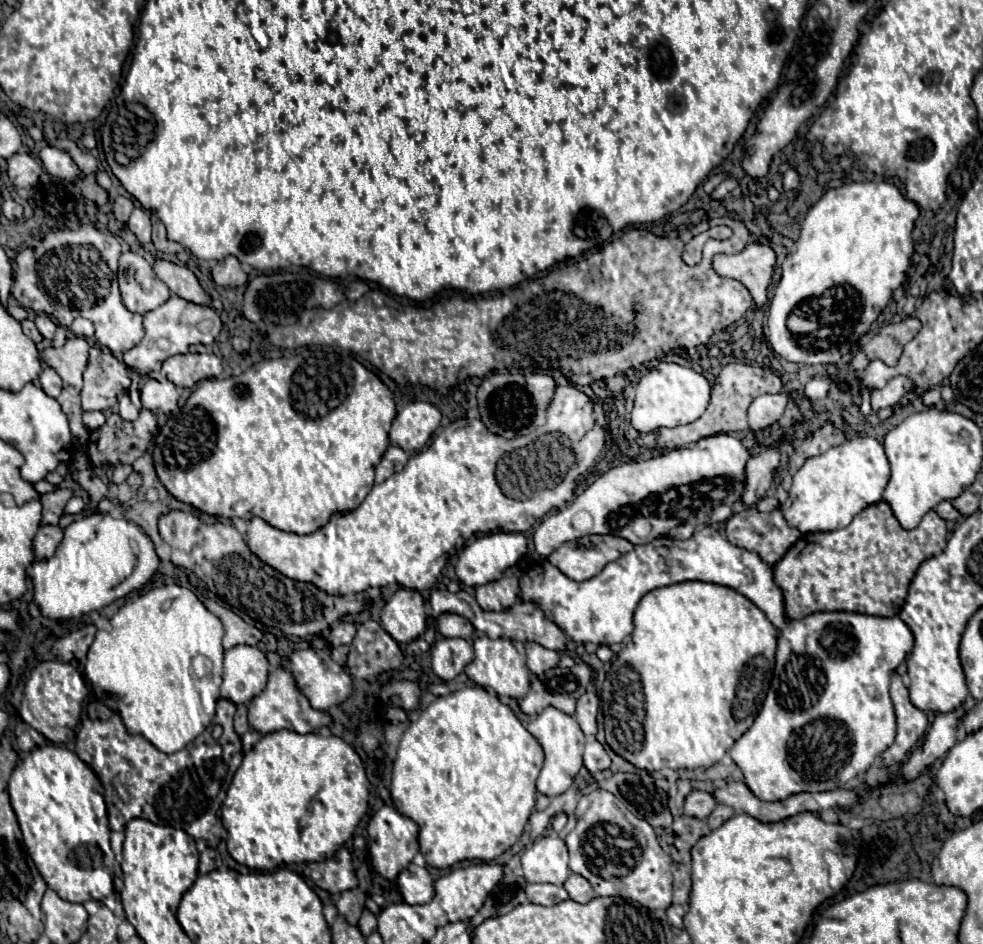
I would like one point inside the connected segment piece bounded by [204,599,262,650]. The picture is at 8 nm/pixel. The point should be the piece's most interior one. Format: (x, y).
(237, 631)

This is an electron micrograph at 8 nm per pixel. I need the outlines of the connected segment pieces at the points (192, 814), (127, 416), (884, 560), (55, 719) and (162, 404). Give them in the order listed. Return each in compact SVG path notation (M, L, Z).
M218 700L214 724L224 728L220 740L214 740L210 732L204 732L174 754L164 754L146 738L128 734L116 714L106 722L84 718L76 736L76 754L104 784L110 828L120 826L120 816L124 822L144 818L154 824L186 830L192 838L200 838L210 848L216 848L222 840L222 832L218 830L220 806L226 798L232 776L242 762L242 742L232 728L234 712L236 704L230 700Z
M124 392L118 400L118 414L124 418L124 420L136 420L140 412L140 400L136 398L130 398L128 392Z
M882 500L868 508L864 508L846 528L832 530L832 532L816 532L816 534L804 534L780 560L780 566L772 566L774 582L782 590L784 596L784 612L788 620L804 618L814 612L822 610L846 610L846 612L860 612L860 614L872 614L872 616L896 616L906 600L908 586L918 570L918 566L942 552L946 548L946 522L934 512L926 512L920 524L912 530L906 530L900 526L896 516L892 514L890 506Z
M50 660L42 662L32 670L32 676L24 688L24 700L18 709L19 715L32 728L44 734L50 742L62 744L74 740L76 726L82 712L82 702L88 696L88 686L84 676L78 672L76 666Z
M148 378L140 390L142 408L154 414L174 414L178 412L178 390L172 382L158 382Z

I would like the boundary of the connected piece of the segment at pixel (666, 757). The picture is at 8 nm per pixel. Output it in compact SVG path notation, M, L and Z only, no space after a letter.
M678 582L678 584L670 584L664 588L656 588L652 592L648 592L636 612L634 612L634 632L632 632L632 640L624 646L624 650L618 654L620 660L624 664L630 664L638 674L640 674L640 682L642 682L642 692L644 692L644 704L646 704L646 720L644 720L644 752L646 756L652 760L654 768L662 768L668 766L672 770L676 768L710 768L712 764L720 762L722 756L728 752L728 748L740 738L750 728L754 721L754 717L758 714L764 696L768 692L768 674L770 670L774 670L774 654L776 654L776 638L778 638L778 628L766 618L766 614L754 604L750 602L746 596L738 594L732 588L720 586L720 584L712 584L712 582Z

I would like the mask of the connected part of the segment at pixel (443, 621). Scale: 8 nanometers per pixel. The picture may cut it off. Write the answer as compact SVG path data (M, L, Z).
M452 612L438 616L438 630L446 638L464 638L464 640L470 640L470 634L474 632L472 624L464 616Z

